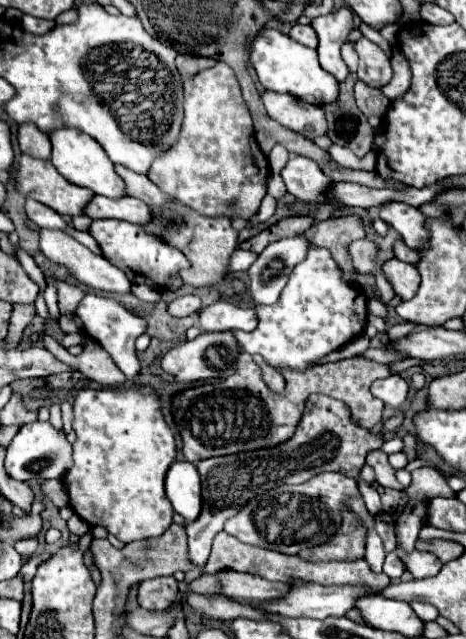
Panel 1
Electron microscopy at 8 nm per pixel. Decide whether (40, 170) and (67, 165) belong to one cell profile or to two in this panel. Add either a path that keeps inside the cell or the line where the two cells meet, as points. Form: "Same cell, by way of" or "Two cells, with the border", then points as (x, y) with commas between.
Two cells, with the border (50, 160), (55, 169), (67, 181), (81, 187), (88, 187), (96, 194)

